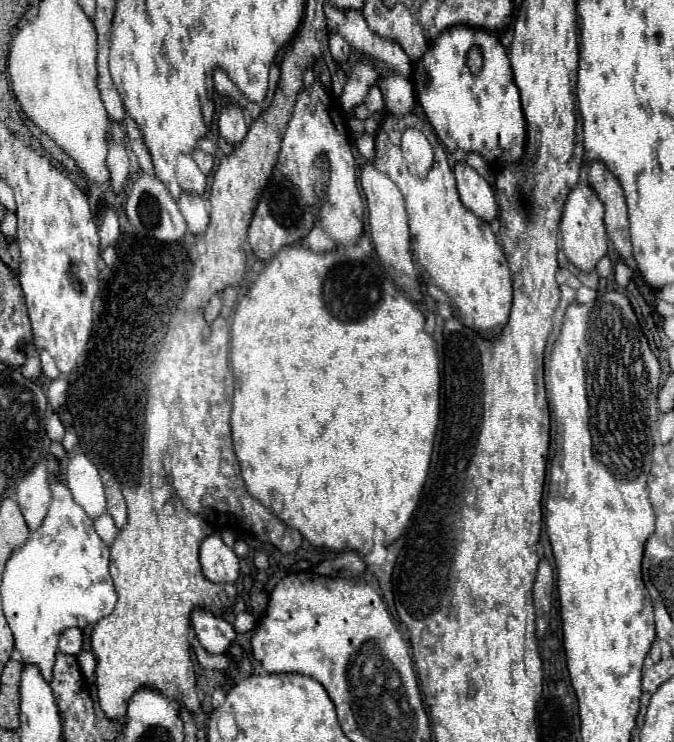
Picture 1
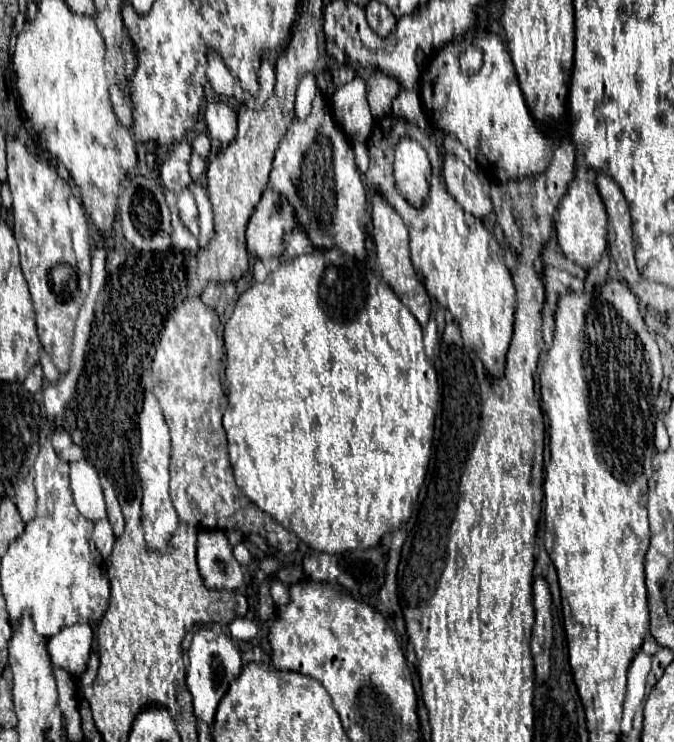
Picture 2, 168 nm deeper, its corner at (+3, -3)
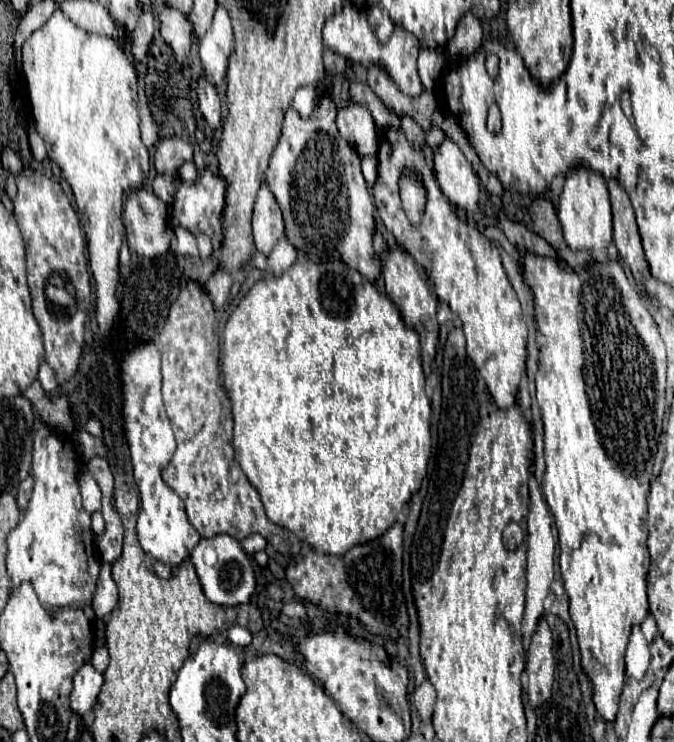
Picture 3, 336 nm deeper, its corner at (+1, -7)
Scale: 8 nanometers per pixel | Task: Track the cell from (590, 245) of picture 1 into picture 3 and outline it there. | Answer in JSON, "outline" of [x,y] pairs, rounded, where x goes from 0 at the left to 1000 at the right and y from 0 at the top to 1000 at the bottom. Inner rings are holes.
{"outline":[[[858,225],[849,236],[843,236],[831,263],[828,295],[837,311],[837,322],[849,338],[899,338],[908,327],[908,287],[896,239],[866,225]]]}

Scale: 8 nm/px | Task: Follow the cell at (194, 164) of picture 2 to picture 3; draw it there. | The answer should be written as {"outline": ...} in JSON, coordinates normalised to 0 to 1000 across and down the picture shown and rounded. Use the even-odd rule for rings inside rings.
{"outline":[[[264,185],[240,187],[231,198],[228,222],[234,233],[261,233],[273,217],[285,217],[285,195]]]}

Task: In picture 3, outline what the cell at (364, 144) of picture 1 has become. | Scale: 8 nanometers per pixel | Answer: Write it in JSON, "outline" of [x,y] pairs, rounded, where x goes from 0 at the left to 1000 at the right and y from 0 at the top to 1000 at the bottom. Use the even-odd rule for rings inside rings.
{"outline":[[[543,212],[543,214],[537,214],[537,233],[540,233],[540,241],[543,241],[543,247],[546,247],[549,252],[552,252],[555,244],[558,244],[558,225],[561,225],[558,212]]]}

